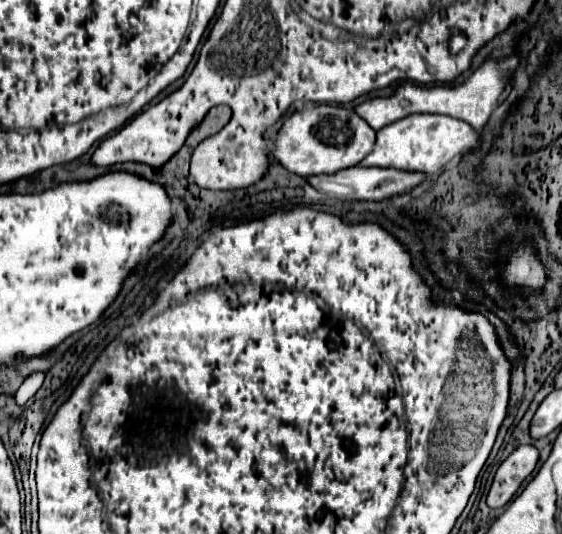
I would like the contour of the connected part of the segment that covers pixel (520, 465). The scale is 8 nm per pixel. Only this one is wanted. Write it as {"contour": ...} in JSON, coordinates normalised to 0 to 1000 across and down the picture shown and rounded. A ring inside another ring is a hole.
{"contour":[[[945,831],[938,835],[923,835],[916,839],[916,846],[909,846],[895,869],[888,873],[874,918],[867,925],[867,944],[870,951],[891,951],[899,948],[913,925],[923,918],[923,910],[931,906],[931,899],[952,880],[959,861],[959,843]]]}

